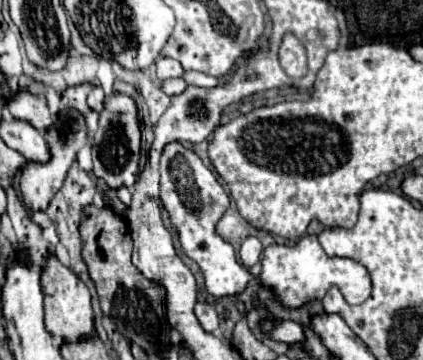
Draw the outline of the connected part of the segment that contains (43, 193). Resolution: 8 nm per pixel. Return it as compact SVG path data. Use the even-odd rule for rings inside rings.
M65 110L65 112L57 114L57 118L51 124L51 128L43 130L43 138L45 138L45 142L49 146L51 158L47 162L29 160L27 166L21 172L21 194L23 194L23 202L31 210L45 210L47 208L49 200L53 198L53 194L63 186L69 168L77 160L77 152L87 144L89 132L87 132L87 124L85 124L85 120L83 120L81 114L77 114L77 112L71 114L71 110Z

